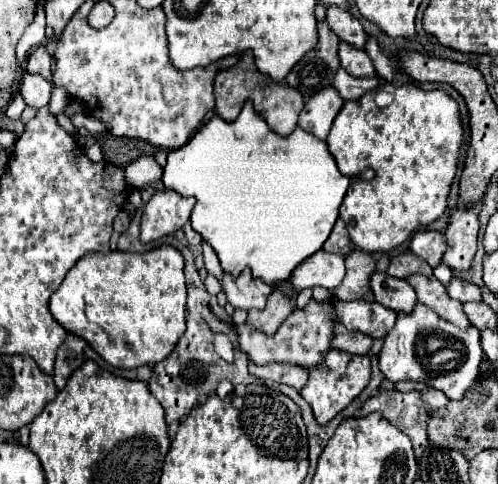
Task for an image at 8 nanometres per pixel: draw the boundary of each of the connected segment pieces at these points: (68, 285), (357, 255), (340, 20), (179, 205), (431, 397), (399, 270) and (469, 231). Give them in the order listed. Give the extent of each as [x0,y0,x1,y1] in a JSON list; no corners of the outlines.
[[49,246,185,368],[335,250,377,302],[327,8,367,50],[141,190,195,244],[423,388,449,410],[387,252,431,278],[443,208,479,272]]

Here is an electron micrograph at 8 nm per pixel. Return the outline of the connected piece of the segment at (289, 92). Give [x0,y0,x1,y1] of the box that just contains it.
[215,52,303,136]

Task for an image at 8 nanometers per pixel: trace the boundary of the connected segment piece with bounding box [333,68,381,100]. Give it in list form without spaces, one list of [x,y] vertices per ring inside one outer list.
[[[339,68],[339,72],[335,74],[335,82],[333,82],[333,86],[339,90],[339,94],[343,94],[345,100],[357,100],[363,94],[367,94],[367,90],[369,92],[377,90],[379,84],[381,84],[379,76],[375,76],[375,78],[353,78],[343,68]]]

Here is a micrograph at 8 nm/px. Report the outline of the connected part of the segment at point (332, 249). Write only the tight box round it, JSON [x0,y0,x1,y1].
[323,220,353,256]

